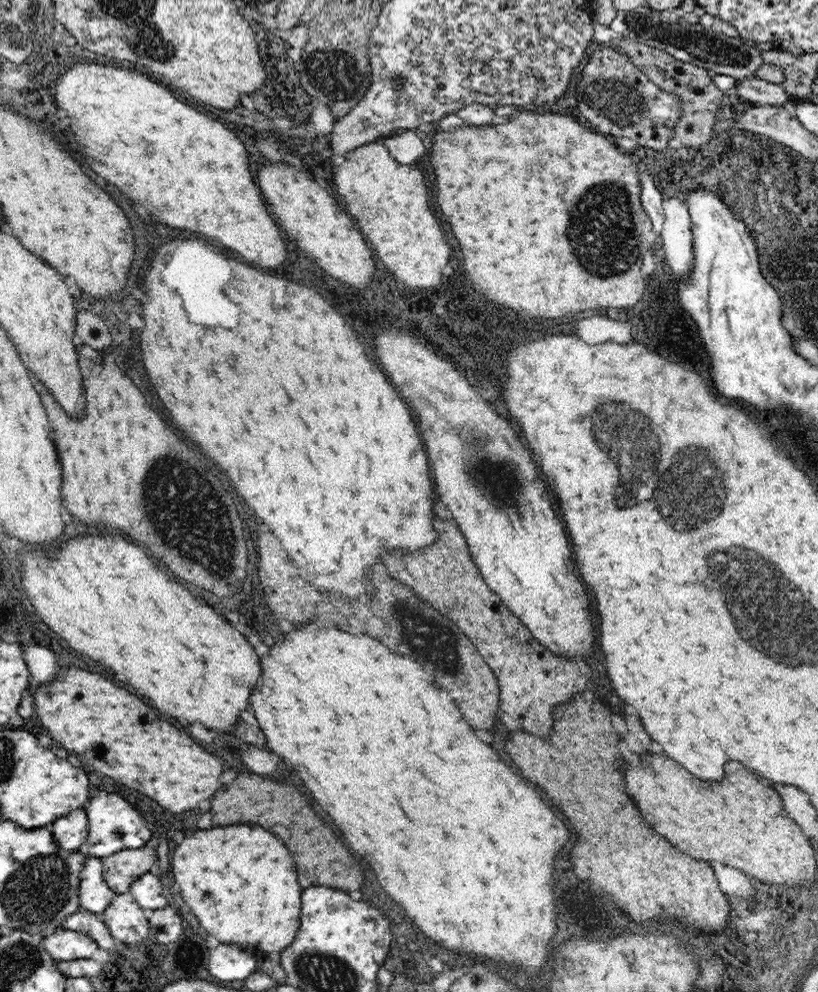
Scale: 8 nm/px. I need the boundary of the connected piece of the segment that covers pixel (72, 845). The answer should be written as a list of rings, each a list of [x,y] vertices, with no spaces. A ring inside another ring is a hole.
[[[74,810],[53,823],[52,837],[64,852],[76,852],[88,838],[89,822],[84,810]]]

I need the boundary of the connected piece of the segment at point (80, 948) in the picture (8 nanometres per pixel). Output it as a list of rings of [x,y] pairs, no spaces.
[[[64,928],[45,934],[42,939],[45,949],[56,962],[90,959],[99,948],[88,935]]]

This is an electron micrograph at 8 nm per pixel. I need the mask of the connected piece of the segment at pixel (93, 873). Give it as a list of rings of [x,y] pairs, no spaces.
[[[87,858],[84,868],[80,870],[78,894],[81,908],[94,914],[101,914],[112,904],[116,894],[104,880],[100,858]]]

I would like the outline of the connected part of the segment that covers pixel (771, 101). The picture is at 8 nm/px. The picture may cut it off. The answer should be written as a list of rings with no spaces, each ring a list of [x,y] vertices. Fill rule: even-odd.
[[[756,76],[738,79],[735,89],[737,97],[744,98],[751,105],[790,107],[793,104],[794,95],[786,92],[782,85],[772,84]]]

